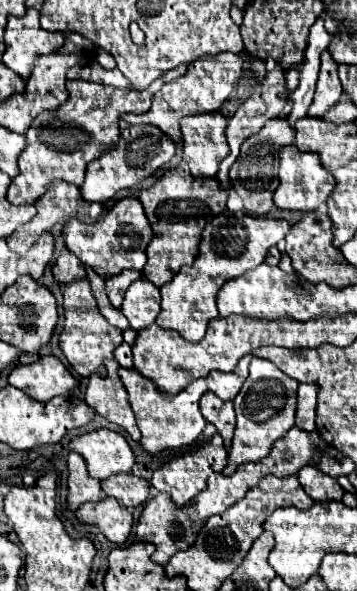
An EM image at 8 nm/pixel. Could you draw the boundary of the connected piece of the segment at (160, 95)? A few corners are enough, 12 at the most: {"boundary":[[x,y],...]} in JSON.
{"boundary":[[233,52],[203,56],[149,112],[123,116],[177,140],[179,120],[217,110],[245,72]]}

